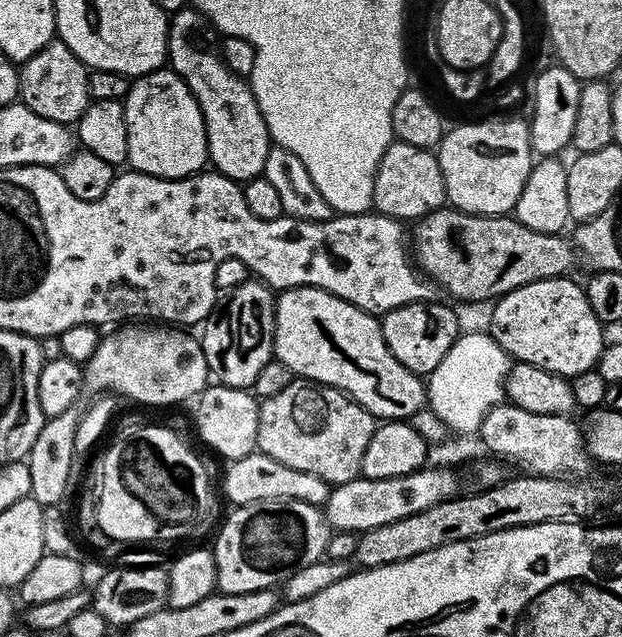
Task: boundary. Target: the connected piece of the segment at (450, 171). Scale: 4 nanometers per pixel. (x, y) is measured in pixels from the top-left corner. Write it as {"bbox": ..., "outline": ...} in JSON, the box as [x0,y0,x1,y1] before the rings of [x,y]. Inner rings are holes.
{"bbox":[436,122,532,216],"outline":[[[526,122],[519,125],[518,123],[495,123],[487,126],[473,126],[461,129],[453,127],[447,135],[443,136],[441,142],[436,147],[438,155],[438,163],[440,164],[440,172],[444,176],[444,184],[446,185],[446,202],[449,203],[453,209],[462,210],[465,214],[484,214],[487,216],[506,216],[511,213],[516,204],[516,200],[520,196],[520,192],[524,192],[524,184],[530,175],[530,168],[532,165],[532,147],[530,144],[530,128]]]}

